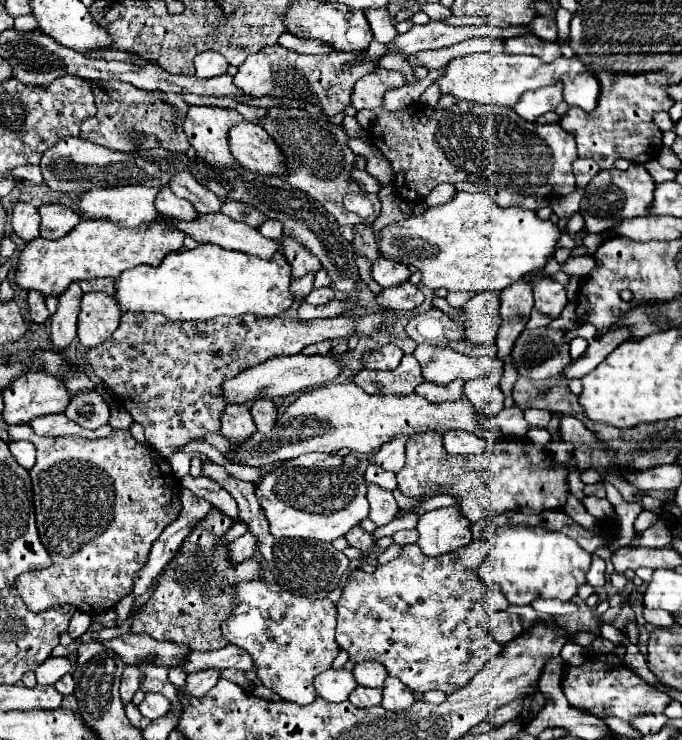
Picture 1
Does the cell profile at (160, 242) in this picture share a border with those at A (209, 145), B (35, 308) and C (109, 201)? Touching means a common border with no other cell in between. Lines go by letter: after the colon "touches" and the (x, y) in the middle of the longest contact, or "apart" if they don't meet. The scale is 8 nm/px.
A: apart
B: touches (37, 291)
C: touches (118, 225)

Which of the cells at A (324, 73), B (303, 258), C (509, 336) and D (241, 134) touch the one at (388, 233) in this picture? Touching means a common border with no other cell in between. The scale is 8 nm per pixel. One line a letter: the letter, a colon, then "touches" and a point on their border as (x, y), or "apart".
A: apart
B: apart
C: touches (510, 285)
D: apart

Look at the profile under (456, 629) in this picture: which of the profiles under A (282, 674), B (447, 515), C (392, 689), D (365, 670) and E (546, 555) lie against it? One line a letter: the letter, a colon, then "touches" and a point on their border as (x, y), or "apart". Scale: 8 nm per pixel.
A: touches (335, 627)
B: touches (443, 553)
C: touches (401, 682)
D: touches (375, 661)
E: touches (480, 564)

